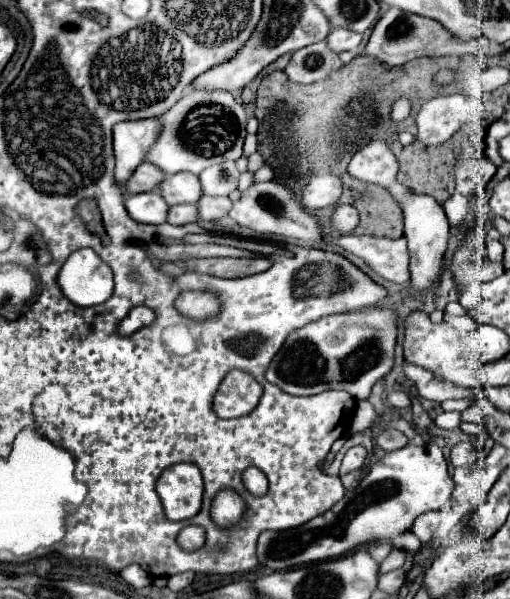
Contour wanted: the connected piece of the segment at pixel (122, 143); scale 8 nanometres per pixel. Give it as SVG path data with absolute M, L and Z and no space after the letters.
M158 119L124 121L114 125L114 181L124 185L134 173L134 165L144 161L144 155L152 147L158 135Z

